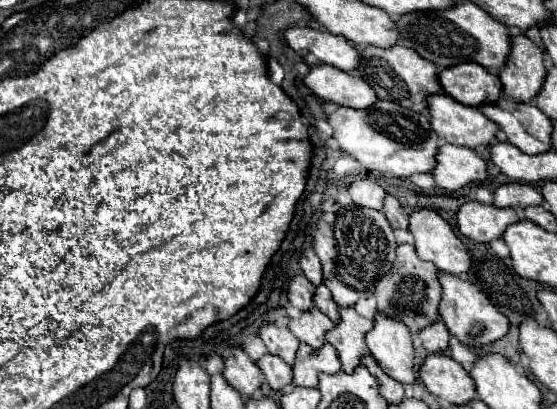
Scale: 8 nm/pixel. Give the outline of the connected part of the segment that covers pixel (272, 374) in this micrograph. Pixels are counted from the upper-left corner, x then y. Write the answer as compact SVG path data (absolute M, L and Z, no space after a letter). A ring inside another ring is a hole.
M265 355L257 363L257 367L263 371L269 387L275 391L279 391L291 383L291 367L285 361L281 361L281 357L277 357L277 355Z

